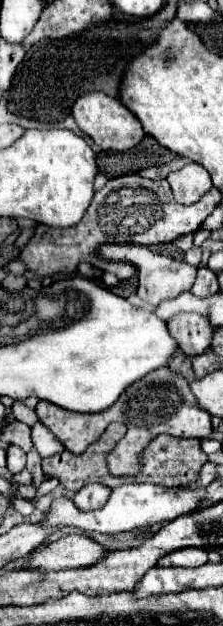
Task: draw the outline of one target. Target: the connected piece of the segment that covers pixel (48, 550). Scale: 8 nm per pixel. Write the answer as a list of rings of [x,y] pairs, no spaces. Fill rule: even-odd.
[[[65,535],[51,545],[43,545],[31,553],[29,569],[57,571],[95,565],[107,553],[107,547],[87,535]]]

